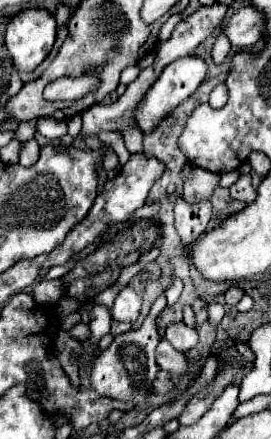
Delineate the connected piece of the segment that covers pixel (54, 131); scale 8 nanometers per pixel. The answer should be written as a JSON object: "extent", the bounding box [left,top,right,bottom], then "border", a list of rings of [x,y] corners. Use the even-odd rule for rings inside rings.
{"extent":[36,118,66,140],"border":[[[40,118],[36,128],[36,140],[50,140],[50,138],[62,138],[66,134],[66,122],[54,120],[54,118]]]}

